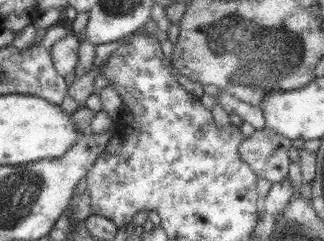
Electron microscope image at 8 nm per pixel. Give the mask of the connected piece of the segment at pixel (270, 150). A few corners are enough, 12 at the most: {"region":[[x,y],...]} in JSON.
{"region":[[263,127],[237,147],[258,178],[287,177],[290,139]]}

